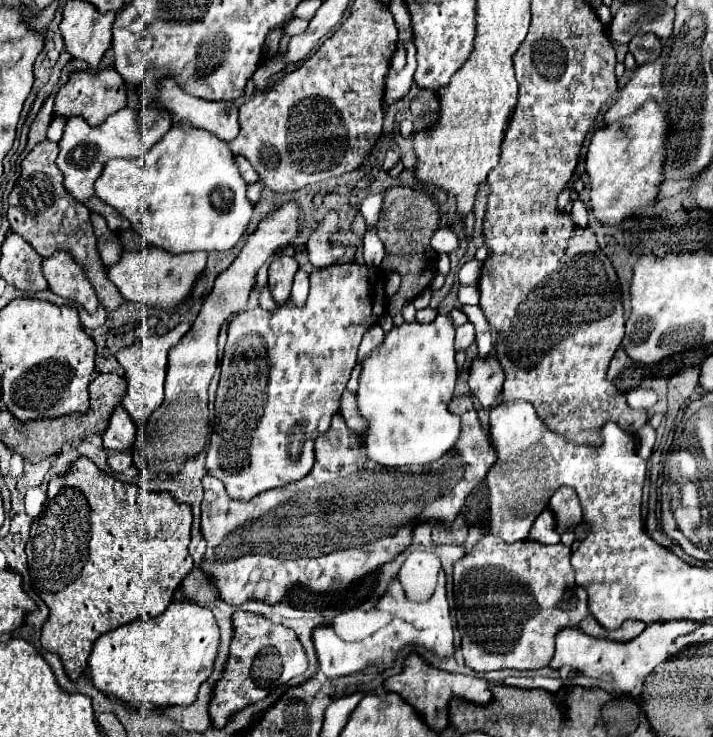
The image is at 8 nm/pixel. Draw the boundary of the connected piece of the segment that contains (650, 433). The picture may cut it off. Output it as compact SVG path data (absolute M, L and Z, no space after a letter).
M644 425L638 433L636 433L636 439L638 439L638 455L642 459L648 459L650 453L652 453L652 447L654 447L654 439L656 439L656 433L650 425Z

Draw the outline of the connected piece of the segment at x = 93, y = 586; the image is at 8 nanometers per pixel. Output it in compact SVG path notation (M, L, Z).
M80 455L76 461L72 461L70 471L66 475L58 475L48 483L48 499L44 503L44 511L32 521L30 525L30 539L26 543L26 555L28 555L28 571L40 591L40 597L44 599L44 603L50 607L50 617L46 621L46 625L42 627L42 647L46 651L58 653L64 669L68 673L70 679L76 679L88 665L88 657L90 651L96 643L96 639L116 627L126 625L132 619L150 619L160 615L166 607L168 601L172 601L172 595L176 591L176 587L182 583L182 579L192 571L194 561L188 553L188 545L190 545L190 525L192 525L192 509L186 503L180 503L178 499L174 499L168 491L146 491L144 497L138 497L138 485L136 483L122 483L118 479L114 479L112 475L100 471L96 467L94 461L90 461L86 455Z

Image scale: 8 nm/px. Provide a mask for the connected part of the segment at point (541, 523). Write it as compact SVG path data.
M544 509L544 511L536 517L536 521L534 521L534 525L532 525L530 533L528 533L528 539L536 541L536 543L540 543L540 545L556 545L556 543L560 541L560 535L554 531L552 511Z

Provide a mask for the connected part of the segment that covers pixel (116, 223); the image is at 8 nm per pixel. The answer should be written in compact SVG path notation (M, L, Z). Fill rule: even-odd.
M124 107L124 109L116 111L112 117L108 117L98 127L90 127L84 117L70 117L66 123L64 135L58 143L60 153L58 153L58 161L56 161L60 171L64 173L64 185L72 193L72 197L80 199L92 213L106 217L108 227L112 231L126 231L132 225L118 211L114 211L112 205L104 203L102 199L98 199L94 195L94 183L102 175L106 161L110 161L114 157L140 157L140 155L144 155L144 151L148 151L148 147L152 147L152 143L156 143L156 139L160 139L160 135L164 135L164 131L168 131L168 127L172 127L172 119L168 113L166 115L160 113L158 117L160 119L156 119L150 129L144 129L140 109Z

